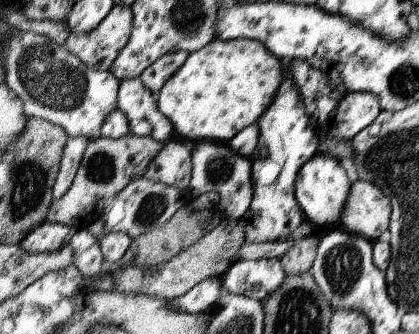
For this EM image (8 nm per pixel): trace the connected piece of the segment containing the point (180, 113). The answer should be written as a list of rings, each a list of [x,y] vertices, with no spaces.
[[[214,38],[205,48],[188,54],[185,64],[163,84],[159,94],[156,94],[159,112],[171,120],[177,134],[187,141],[197,143],[207,140],[227,144],[243,128],[259,122],[263,112],[269,108],[277,88],[283,82],[280,68],[280,59],[271,54],[259,40]]]

